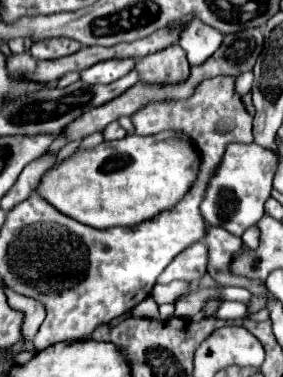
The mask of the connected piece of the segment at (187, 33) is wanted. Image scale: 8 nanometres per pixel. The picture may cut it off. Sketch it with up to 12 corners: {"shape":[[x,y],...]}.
{"shape":[[192,18],[178,44],[192,66],[220,48],[222,34]]}

